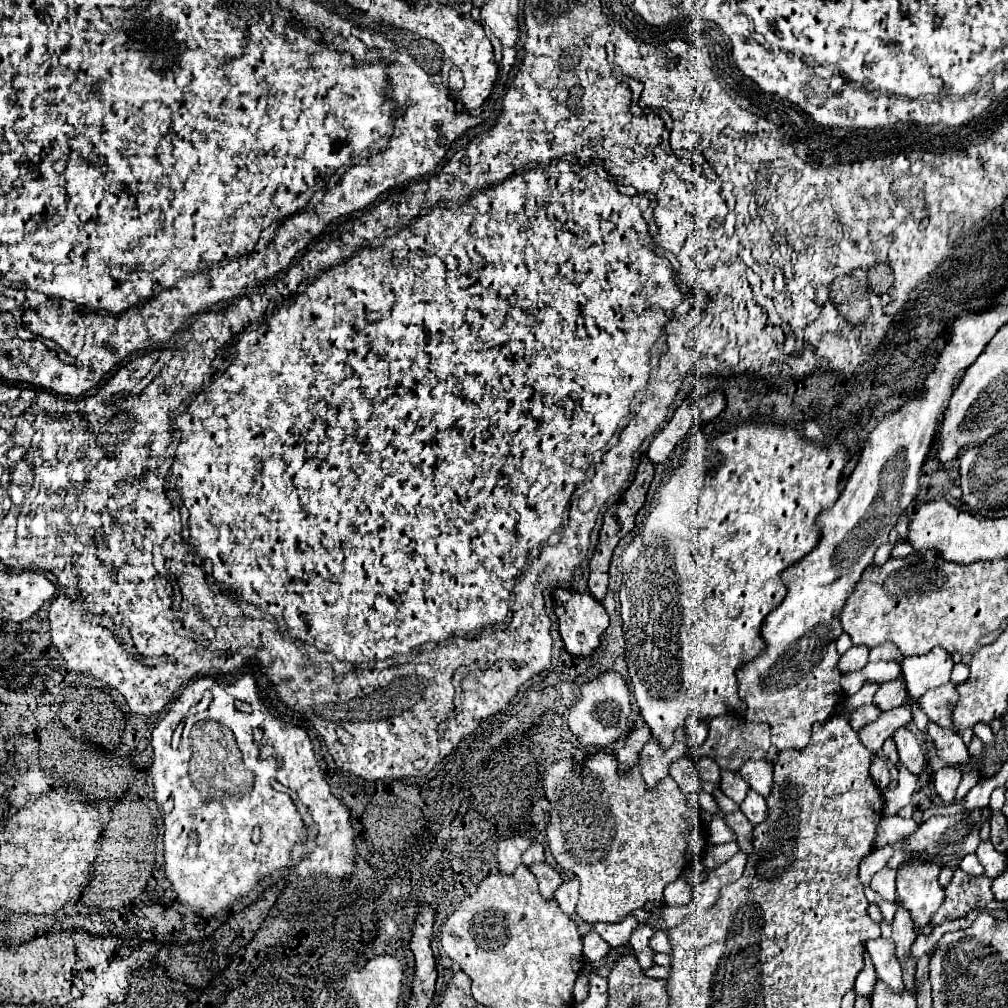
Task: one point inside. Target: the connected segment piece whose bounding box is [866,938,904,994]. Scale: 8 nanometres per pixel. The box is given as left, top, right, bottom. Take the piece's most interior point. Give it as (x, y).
(881, 951)

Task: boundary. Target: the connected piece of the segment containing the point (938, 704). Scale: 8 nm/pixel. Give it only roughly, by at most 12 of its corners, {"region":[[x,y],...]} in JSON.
{"region":[[952,682],[926,692],[922,710],[934,724],[950,728],[958,702]]}

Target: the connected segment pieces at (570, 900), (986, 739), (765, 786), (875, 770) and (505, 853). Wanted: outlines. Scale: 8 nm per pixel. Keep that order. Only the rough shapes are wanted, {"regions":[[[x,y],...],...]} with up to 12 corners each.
{"regions":[[[564,880],[554,892],[562,912],[574,914],[578,880]],[[986,724],[974,726],[976,734],[986,746],[994,746],[994,734]],[[746,762],[740,776],[754,792],[772,794],[772,764]],[[878,754],[872,758],[872,780],[886,792],[890,784],[888,766]],[[502,840],[496,852],[498,870],[512,874],[522,864],[530,840]]]}

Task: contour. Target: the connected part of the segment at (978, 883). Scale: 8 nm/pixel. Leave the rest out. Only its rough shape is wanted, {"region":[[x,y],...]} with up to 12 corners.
{"region":[[956,868],[934,926],[974,908],[998,908],[992,880]]}

